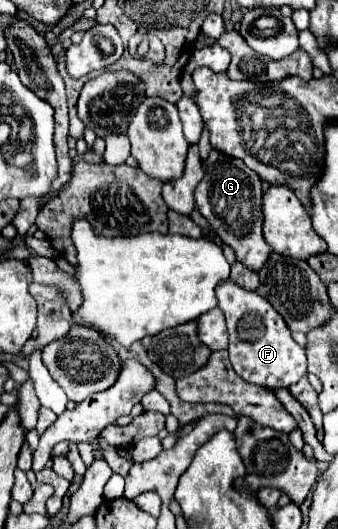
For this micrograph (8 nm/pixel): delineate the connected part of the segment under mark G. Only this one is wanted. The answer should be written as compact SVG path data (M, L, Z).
M216 148L210 150L208 158L202 160L204 178L198 184L194 198L198 212L210 222L214 232L234 248L236 258L252 270L260 270L268 260L272 248L266 244L262 236L262 182L256 172L246 168L246 164L238 158L226 156Z

